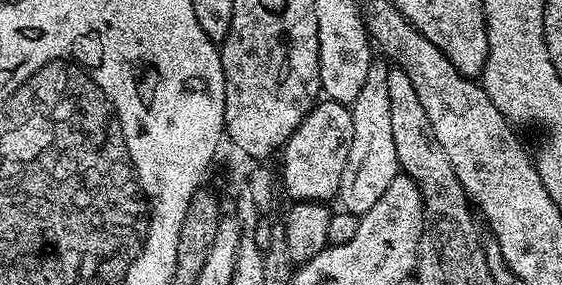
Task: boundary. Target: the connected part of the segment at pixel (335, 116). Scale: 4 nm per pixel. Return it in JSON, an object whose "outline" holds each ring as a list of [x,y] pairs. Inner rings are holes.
{"outline":[[[328,99],[314,105],[313,110],[301,121],[301,126],[289,136],[289,140],[283,147],[285,162],[281,165],[281,179],[279,175],[279,181],[280,184],[281,181],[285,184],[285,189],[293,196],[294,202],[319,201],[329,203],[337,197],[339,183],[343,179],[343,167],[347,167],[347,155],[352,138],[353,114],[346,106]]]}

